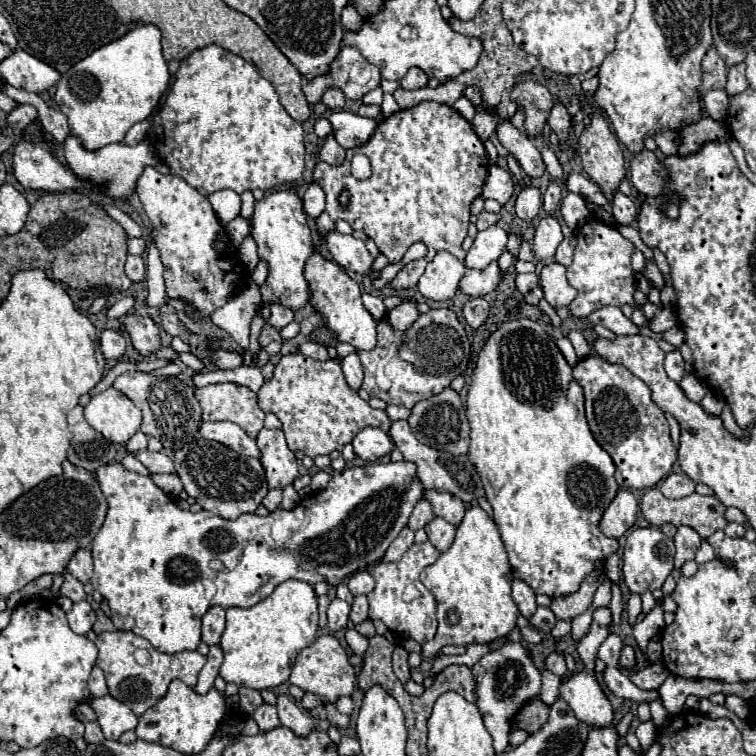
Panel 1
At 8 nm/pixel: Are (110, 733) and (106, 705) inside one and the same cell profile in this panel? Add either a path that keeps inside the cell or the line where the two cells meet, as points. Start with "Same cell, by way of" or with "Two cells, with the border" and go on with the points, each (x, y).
Same cell, by way of (108, 720)

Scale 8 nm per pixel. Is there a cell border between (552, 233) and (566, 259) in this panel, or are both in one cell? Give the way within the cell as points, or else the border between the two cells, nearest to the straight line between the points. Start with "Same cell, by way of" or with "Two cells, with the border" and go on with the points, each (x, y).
Two cells, with the border (555, 261), (555, 255), (558, 246), (562, 243), (562, 240), (564, 239), (562, 227), (558, 219), (558, 216)

